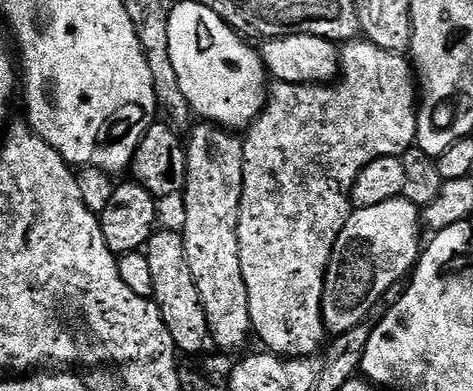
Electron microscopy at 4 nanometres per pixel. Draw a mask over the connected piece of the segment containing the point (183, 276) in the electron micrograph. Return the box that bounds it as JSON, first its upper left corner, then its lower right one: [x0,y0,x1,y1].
[145,230,211,354]

